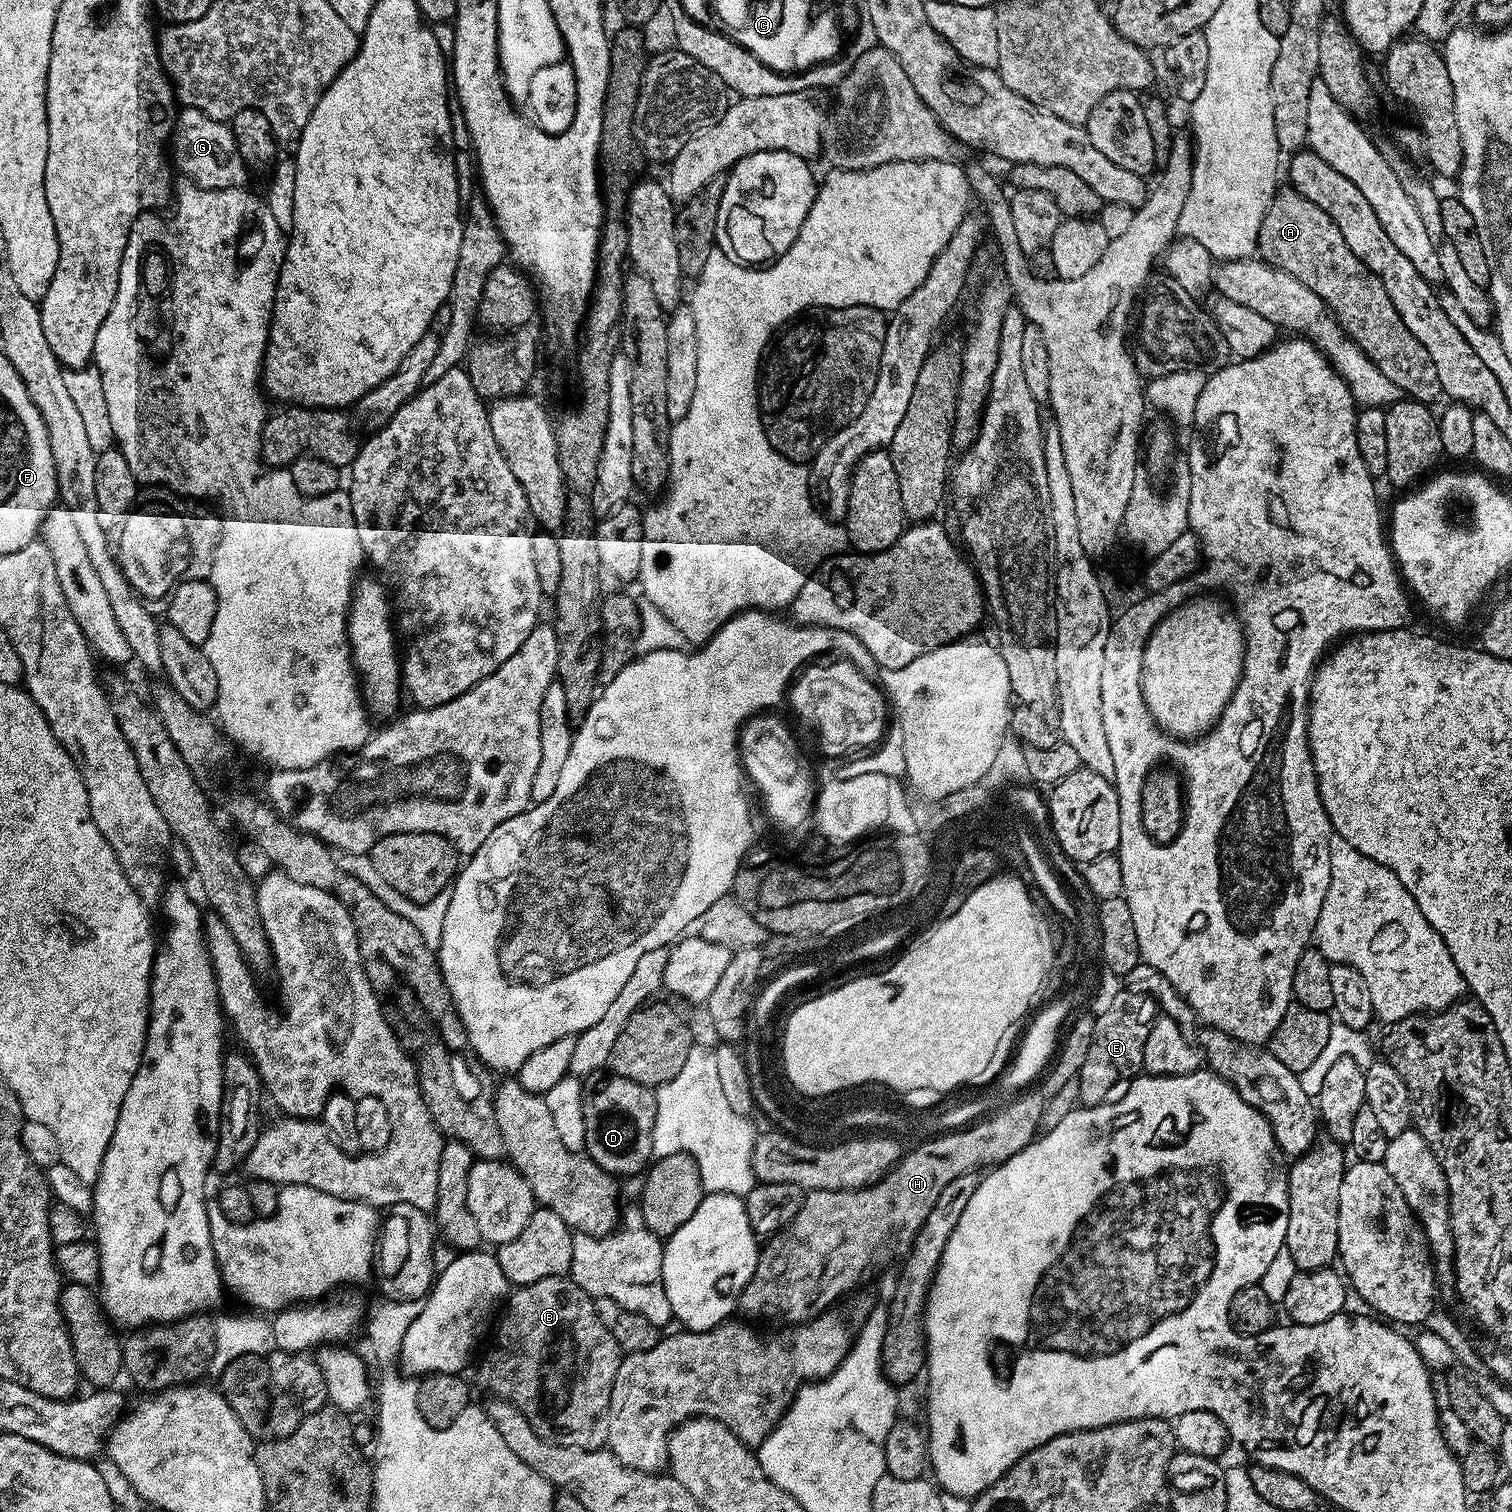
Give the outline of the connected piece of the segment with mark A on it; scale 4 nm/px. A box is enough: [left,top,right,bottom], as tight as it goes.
[1258,186,1441,402]

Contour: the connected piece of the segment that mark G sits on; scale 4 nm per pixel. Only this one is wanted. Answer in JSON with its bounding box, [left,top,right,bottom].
[170,107,250,190]

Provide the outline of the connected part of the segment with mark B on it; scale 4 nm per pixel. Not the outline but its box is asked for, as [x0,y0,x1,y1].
[480,1275,622,1452]

